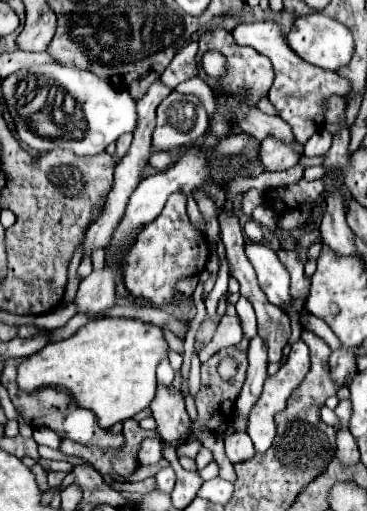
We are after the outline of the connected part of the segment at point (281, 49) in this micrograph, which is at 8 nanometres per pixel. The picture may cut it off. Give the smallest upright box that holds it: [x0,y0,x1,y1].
[233,21,349,145]

